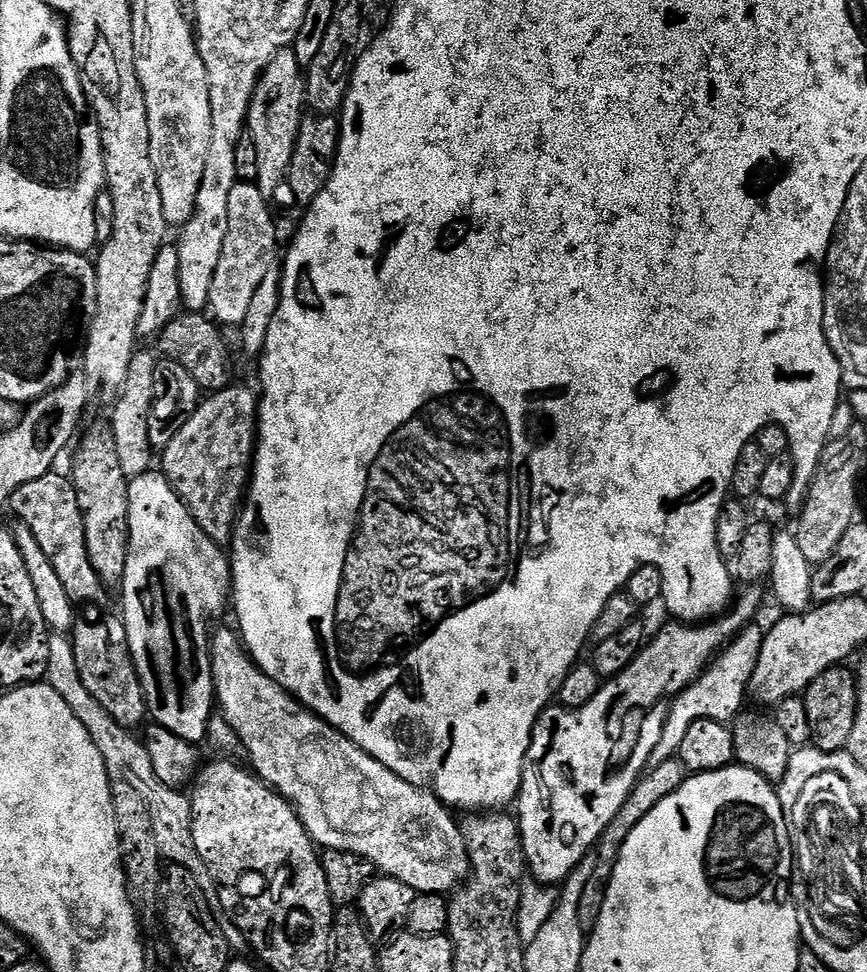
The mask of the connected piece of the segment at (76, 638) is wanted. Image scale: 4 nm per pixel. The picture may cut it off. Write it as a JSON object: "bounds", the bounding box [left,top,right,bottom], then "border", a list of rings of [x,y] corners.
{"bounds":[70,615,149,730],"border":[[[119,615],[104,616],[101,620],[77,619],[71,633],[70,639],[74,658],[78,662],[78,674],[82,674],[82,682],[86,690],[90,690],[91,696],[106,709],[106,714],[118,722],[118,726],[129,730],[136,730],[136,727],[143,722],[144,716],[149,715],[148,699],[144,697],[144,687],[140,676],[136,672],[136,664],[132,660],[132,652],[128,649],[128,635],[123,619]]]}

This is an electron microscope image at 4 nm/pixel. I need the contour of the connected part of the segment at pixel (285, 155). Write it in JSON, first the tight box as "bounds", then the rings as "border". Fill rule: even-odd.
{"bounds":[246,48,306,197],"border":[[[283,48],[270,58],[270,62],[265,66],[264,72],[260,76],[259,82],[252,95],[250,110],[248,111],[248,122],[246,125],[246,135],[254,138],[254,151],[258,154],[258,174],[254,183],[260,187],[263,196],[275,197],[274,194],[288,179],[290,162],[294,158],[294,146],[298,138],[300,123],[304,121],[306,115],[306,72],[298,62],[295,51],[292,48]]]}

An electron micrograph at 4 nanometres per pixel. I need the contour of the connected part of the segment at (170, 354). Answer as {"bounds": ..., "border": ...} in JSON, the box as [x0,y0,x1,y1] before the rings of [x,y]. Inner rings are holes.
{"bounds":[155,311,232,393],"border":[[[185,311],[173,320],[155,337],[155,351],[165,360],[178,362],[189,374],[194,374],[201,393],[221,392],[229,387],[232,380],[232,352],[228,349],[228,340],[223,336],[221,325],[209,318],[204,312]]]}

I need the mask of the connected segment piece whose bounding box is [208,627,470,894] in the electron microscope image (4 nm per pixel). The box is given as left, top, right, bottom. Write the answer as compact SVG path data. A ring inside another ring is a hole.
M235 627L216 628L210 632L208 657L212 663L212 686L219 715L230 722L243 749L248 750L252 758L251 771L269 788L276 789L296 809L304 829L321 849L353 852L363 860L370 861L373 869L383 875L406 882L406 886L418 894L448 894L460 887L470 871L468 849L464 847L461 829L452 821L453 813L437 798L435 792L416 788L398 778L394 770L386 770L382 762L366 754L366 750L350 742L350 738L343 736L296 697L285 692L284 687L269 678L253 659Z

